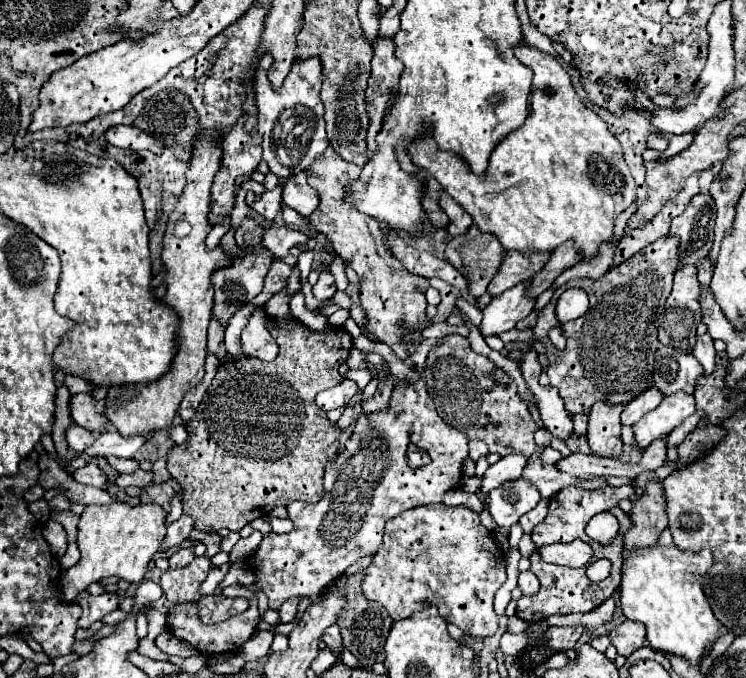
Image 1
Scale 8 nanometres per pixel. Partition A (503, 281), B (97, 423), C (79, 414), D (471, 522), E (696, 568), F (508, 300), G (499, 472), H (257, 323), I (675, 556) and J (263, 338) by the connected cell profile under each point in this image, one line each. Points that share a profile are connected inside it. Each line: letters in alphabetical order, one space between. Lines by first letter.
A
B C
D
E I
F
G
H J

